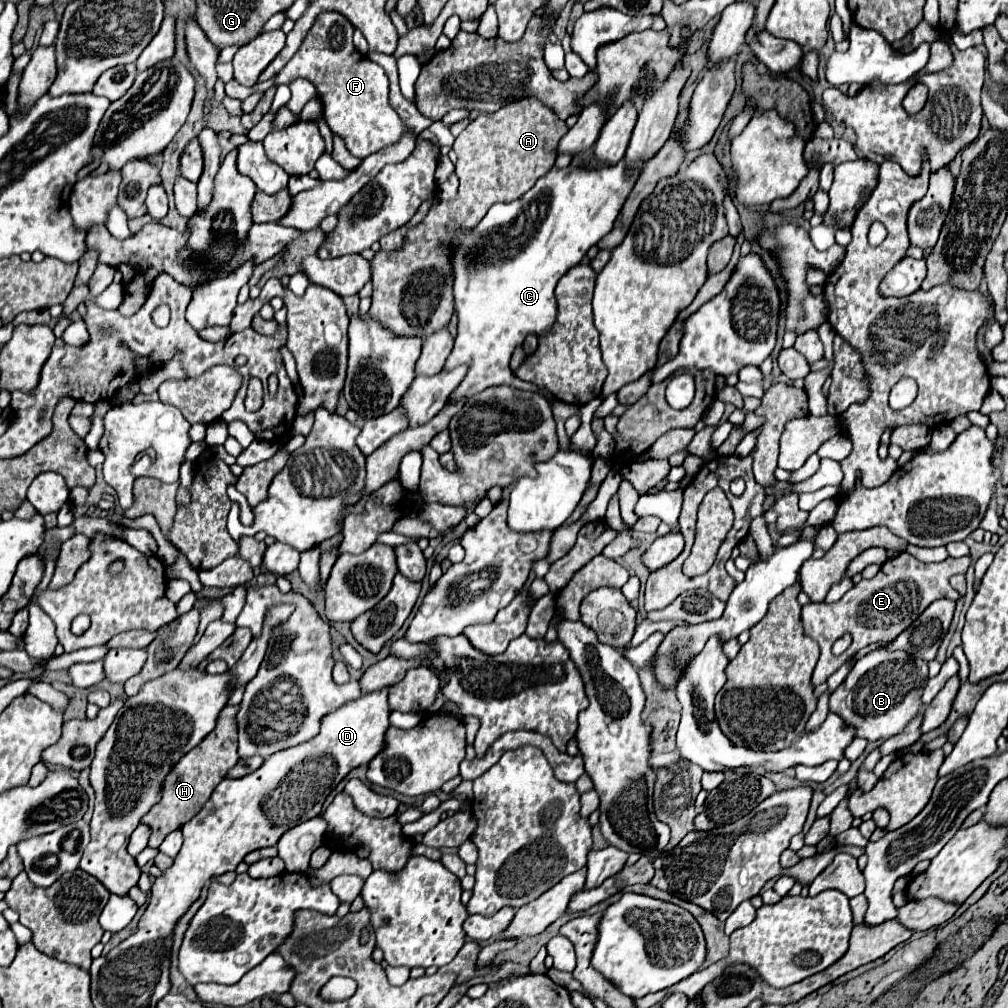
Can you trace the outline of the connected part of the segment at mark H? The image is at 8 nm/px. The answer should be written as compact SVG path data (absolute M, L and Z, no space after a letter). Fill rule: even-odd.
M226 706L220 712L216 728L208 734L208 738L204 738L204 742L196 746L196 750L190 750L184 758L180 758L180 762L172 766L168 778L164 778L164 790L162 790L160 802L156 802L156 806L152 806L152 810L140 820L140 824L150 826L152 830L148 840L150 848L158 848L166 834L182 828L196 814L196 810L200 810L206 804L206 800L212 794L212 788L220 784L226 778L228 770L234 768L236 762L240 760L238 746L236 746L236 710L238 708L240 706Z

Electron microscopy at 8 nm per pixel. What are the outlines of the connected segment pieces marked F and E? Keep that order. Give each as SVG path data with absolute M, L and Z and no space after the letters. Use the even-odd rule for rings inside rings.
M320 14L296 56L276 76L274 86L290 84L296 78L310 80L318 90L324 120L332 134L344 140L352 156L366 158L394 144L404 134L404 124L388 104L388 78L384 70L354 48L352 34L354 28L342 14Z
M902 552L892 560L886 560L880 572L872 580L860 580L852 590L848 590L838 602L834 604L808 604L802 608L802 622L806 634L818 642L820 646L820 660L812 674L812 684L818 686L828 680L830 674L838 670L848 658L852 658L860 648L878 642L878 640L894 640L900 632L904 632L916 616L920 616L934 600L938 598L952 598L958 600L960 594L950 586L950 576L966 572L970 566L970 556L966 558L946 558L938 564L924 564L914 556ZM844 634L852 636L850 648L834 656L832 644L842 638Z

